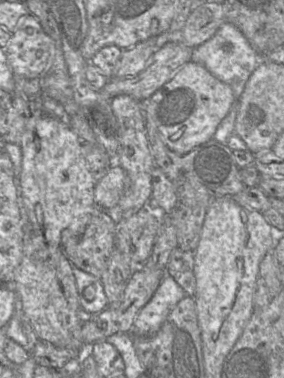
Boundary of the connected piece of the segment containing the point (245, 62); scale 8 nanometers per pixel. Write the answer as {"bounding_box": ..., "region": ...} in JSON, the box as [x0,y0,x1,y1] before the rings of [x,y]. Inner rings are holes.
{"bounding_box":[191,23,265,101],"region":[[[232,23],[222,24],[209,40],[193,49],[191,61],[202,64],[212,75],[231,86],[236,101],[256,67],[265,60],[264,55],[258,53],[251,46],[248,39]]]}

